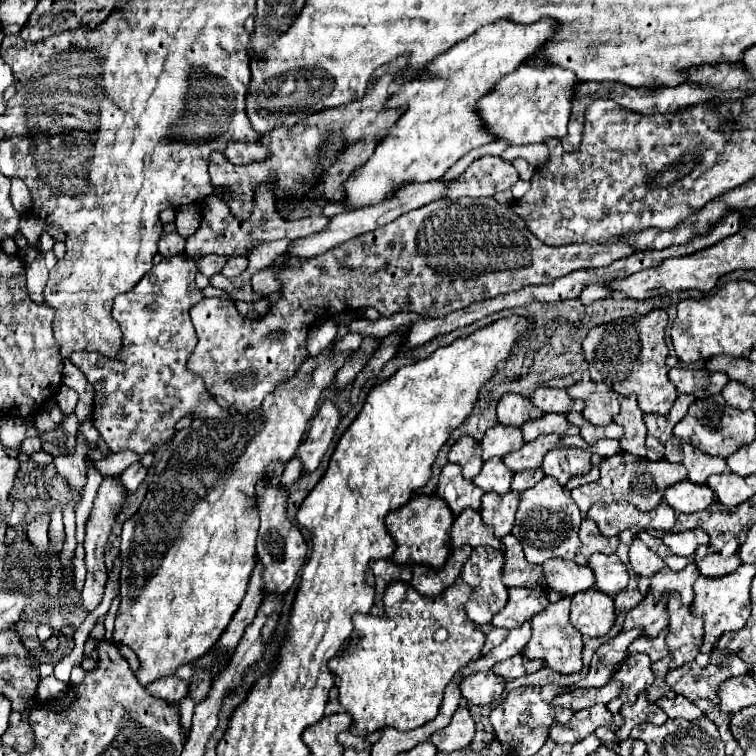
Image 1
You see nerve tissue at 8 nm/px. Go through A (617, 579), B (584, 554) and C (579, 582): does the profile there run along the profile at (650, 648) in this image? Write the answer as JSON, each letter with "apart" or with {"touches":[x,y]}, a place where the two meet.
{"A":"apart","B":"apart","C":"apart"}

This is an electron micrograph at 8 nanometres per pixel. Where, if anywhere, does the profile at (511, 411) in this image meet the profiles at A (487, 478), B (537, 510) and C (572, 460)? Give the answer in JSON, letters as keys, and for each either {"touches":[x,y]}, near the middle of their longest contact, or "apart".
{"A":"apart","B":"apart","C":"apart"}

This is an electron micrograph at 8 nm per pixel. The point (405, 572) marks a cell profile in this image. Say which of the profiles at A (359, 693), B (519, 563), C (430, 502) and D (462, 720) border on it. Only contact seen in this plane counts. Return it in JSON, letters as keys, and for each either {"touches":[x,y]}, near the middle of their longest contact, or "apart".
{"A":{"touches":[383,595]},"B":"apart","C":{"touches":[399,563]},"D":"apart"}

